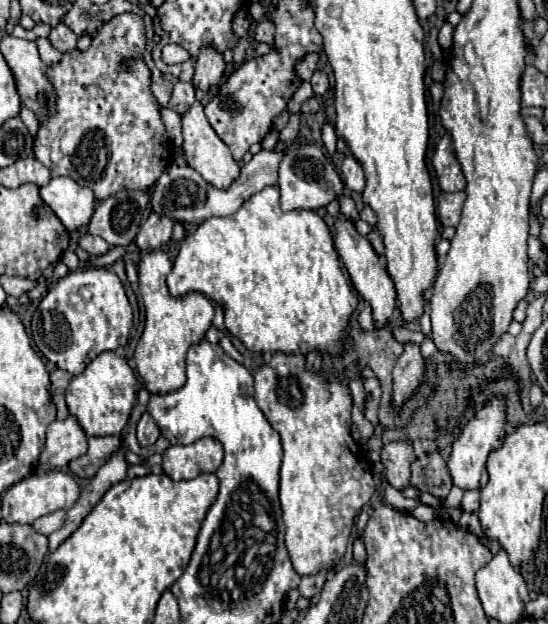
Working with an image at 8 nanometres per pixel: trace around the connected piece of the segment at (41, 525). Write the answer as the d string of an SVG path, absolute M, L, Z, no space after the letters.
M59 509L59 511L53 511L53 513L45 515L45 517L39 517L39 519L33 523L33 529L35 529L37 533L49 535L49 533L61 529L61 527L65 525L65 519L67 519L67 511Z

